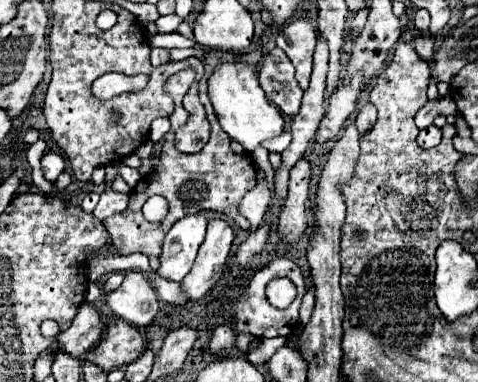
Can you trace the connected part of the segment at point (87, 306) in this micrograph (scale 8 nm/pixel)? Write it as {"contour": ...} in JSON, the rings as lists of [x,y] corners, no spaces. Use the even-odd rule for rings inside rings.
{"contour":[[[84,302],[76,318],[72,320],[72,326],[66,332],[60,332],[56,338],[60,350],[80,358],[88,350],[92,350],[94,344],[100,342],[104,332],[106,332],[106,324],[102,320],[102,312],[92,302]]]}

